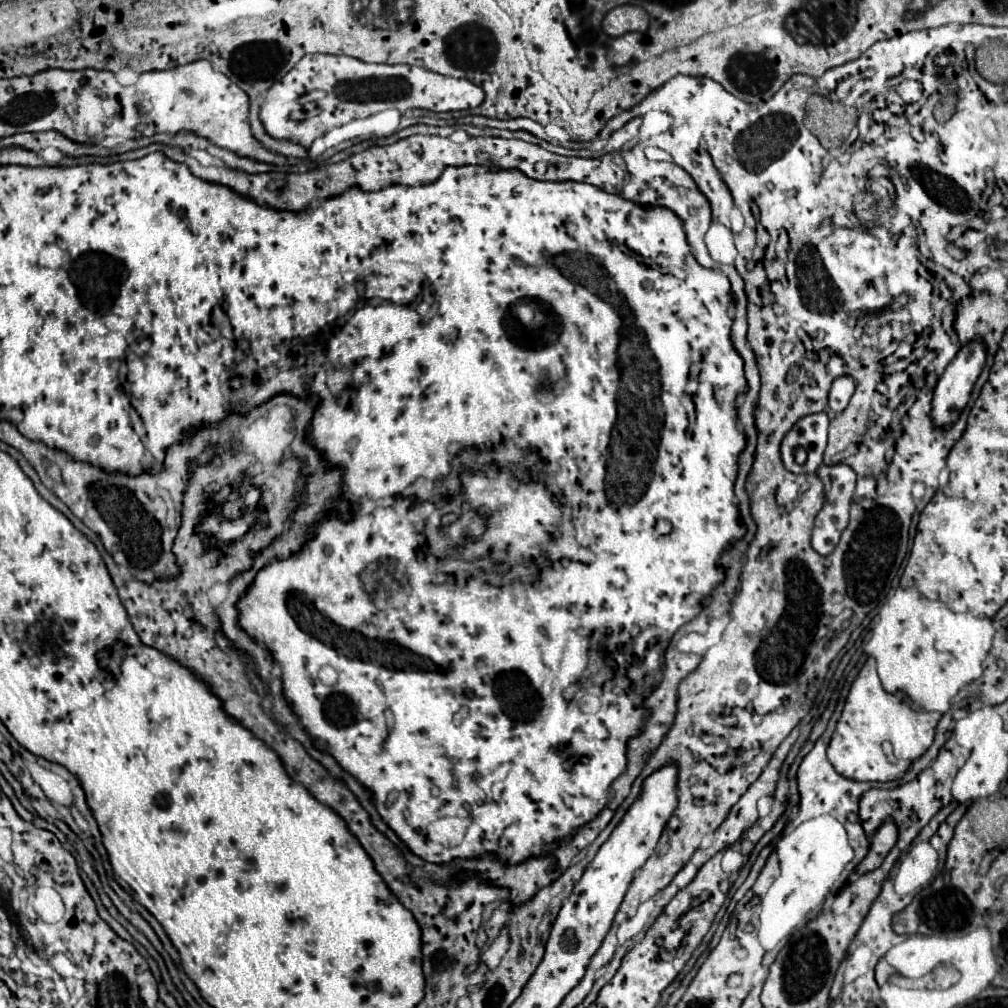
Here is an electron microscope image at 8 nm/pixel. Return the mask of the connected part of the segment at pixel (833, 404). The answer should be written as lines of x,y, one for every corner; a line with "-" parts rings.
841,376
833,382
831,392
829,392
829,410
831,410
831,414
841,414
847,408
853,390
855,390
855,384
853,384
851,376

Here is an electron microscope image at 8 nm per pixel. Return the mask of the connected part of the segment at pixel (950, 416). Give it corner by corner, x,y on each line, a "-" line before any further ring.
971,340
969,344
961,346
961,350
957,352
957,356
949,362
949,366
945,368
945,372
941,374
937,386
935,386
935,396
933,396
933,418
935,422
939,422
939,426
949,426
951,422
955,422
961,414
961,410
965,408
969,394
973,390
975,380
981,374
981,368
985,364
985,356
987,356
987,348
983,340

